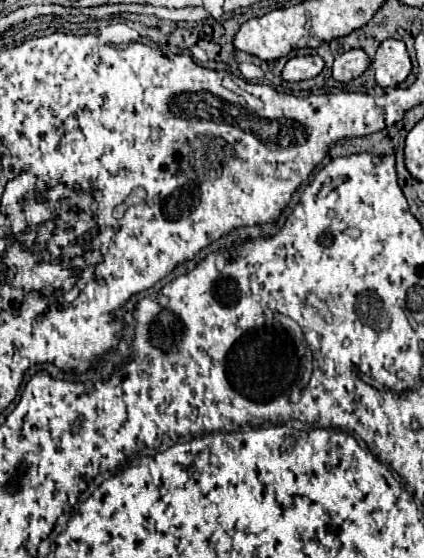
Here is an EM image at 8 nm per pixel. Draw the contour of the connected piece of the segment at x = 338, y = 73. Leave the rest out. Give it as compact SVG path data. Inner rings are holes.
M349 49L335 57L333 63L333 77L341 83L361 77L361 73L369 67L369 57L363 49Z

